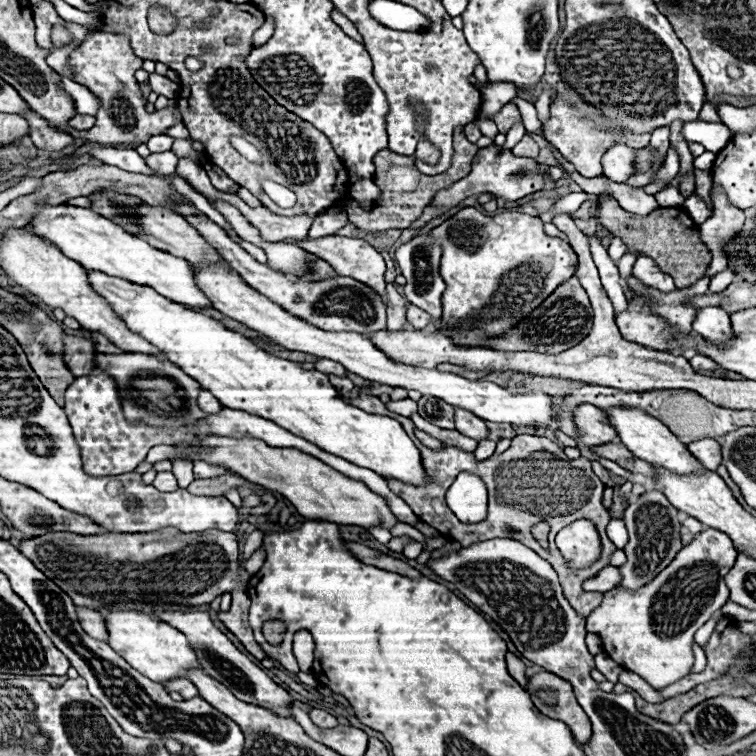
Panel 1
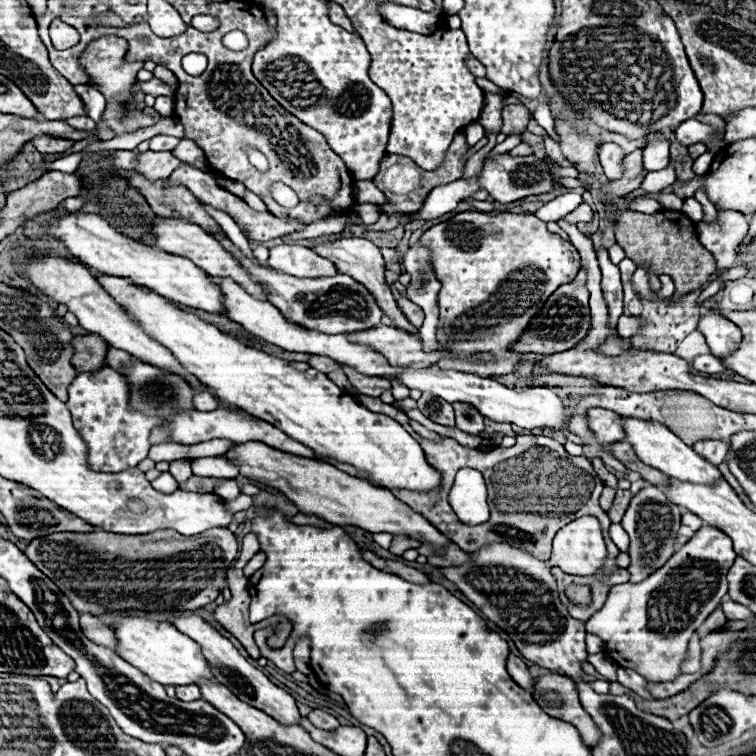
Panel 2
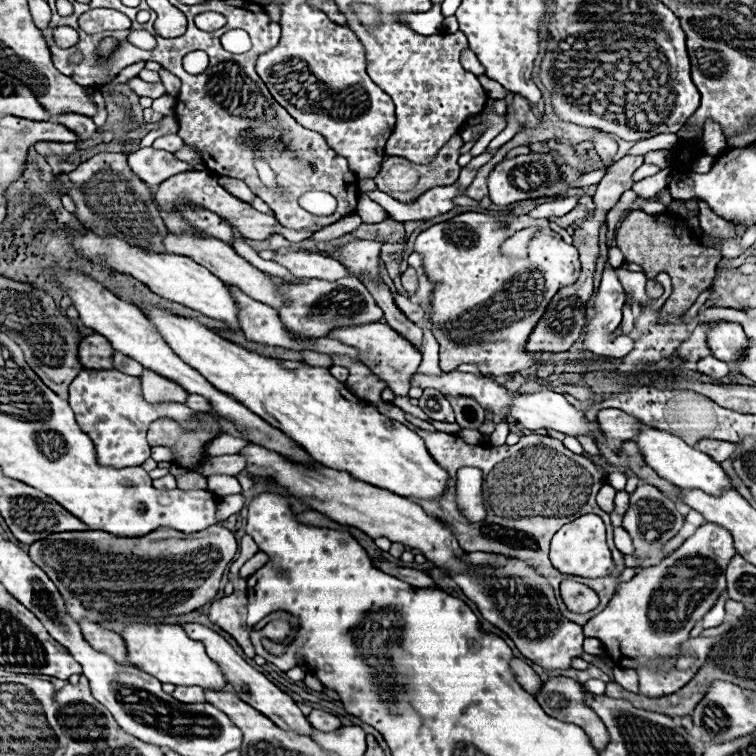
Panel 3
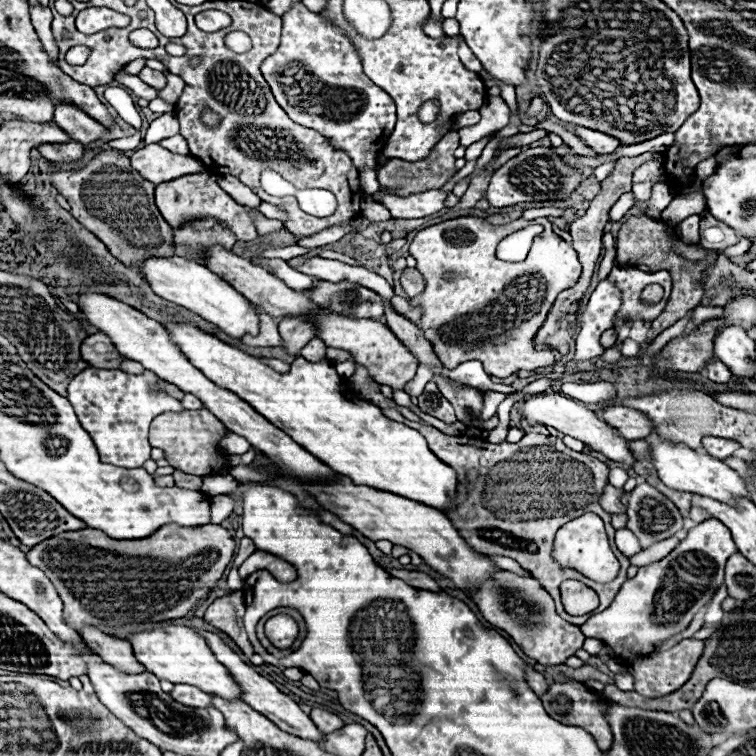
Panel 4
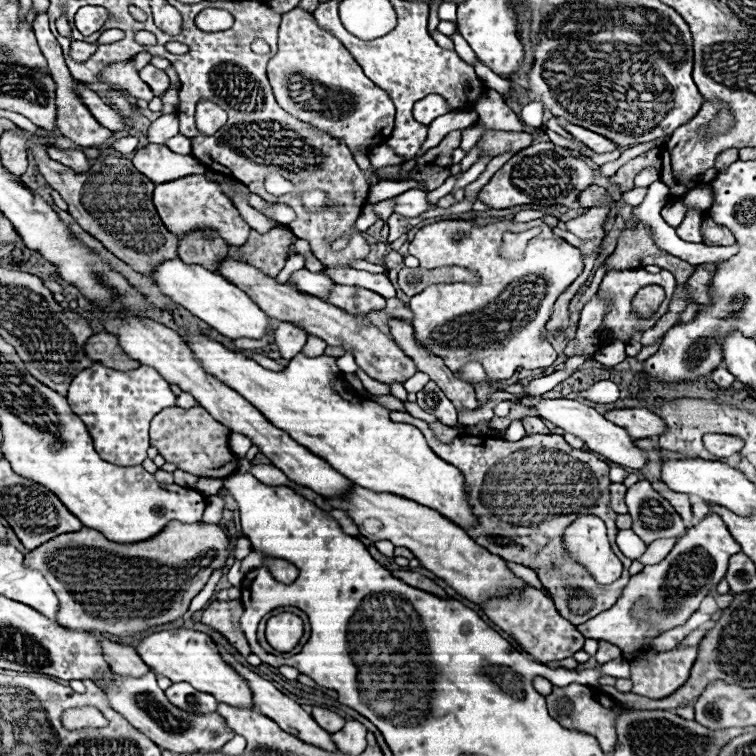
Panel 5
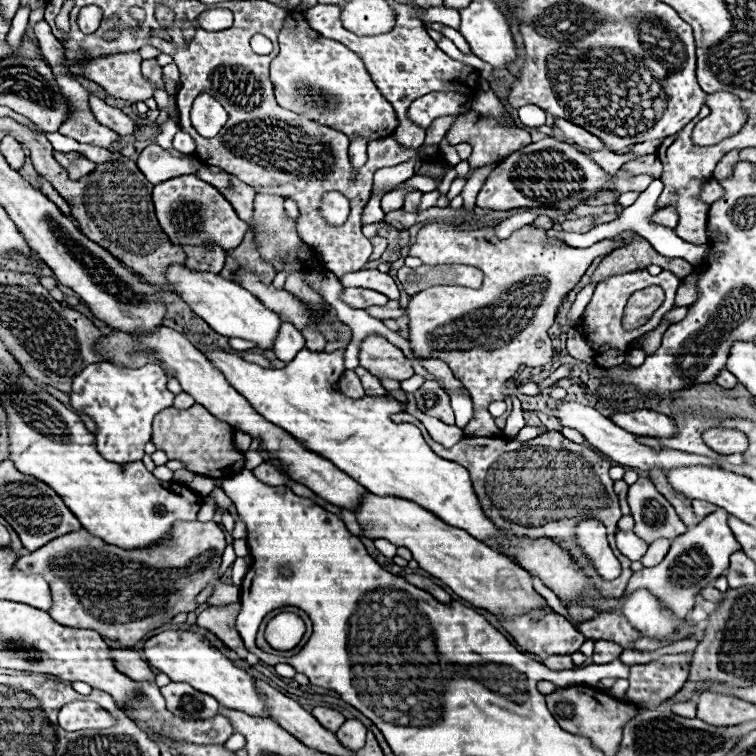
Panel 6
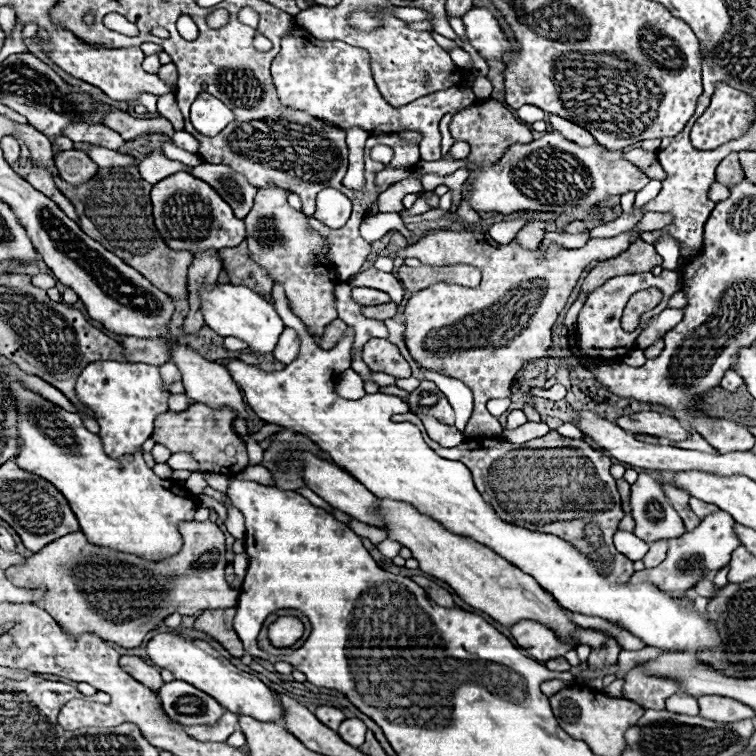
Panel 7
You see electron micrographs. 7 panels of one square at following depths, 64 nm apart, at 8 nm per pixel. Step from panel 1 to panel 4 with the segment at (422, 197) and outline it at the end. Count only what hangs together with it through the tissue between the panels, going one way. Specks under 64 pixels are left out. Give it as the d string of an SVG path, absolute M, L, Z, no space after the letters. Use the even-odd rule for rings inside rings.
M452 130L450 134L446 134L436 148L430 152L428 158L420 160L420 162L406 162L406 160L398 160L398 158L390 158L388 164L378 168L378 182L382 188L394 190L396 196L408 196L408 194L416 194L416 192L426 192L432 188L442 188L448 180L454 178L454 150L460 146L460 136L456 130Z

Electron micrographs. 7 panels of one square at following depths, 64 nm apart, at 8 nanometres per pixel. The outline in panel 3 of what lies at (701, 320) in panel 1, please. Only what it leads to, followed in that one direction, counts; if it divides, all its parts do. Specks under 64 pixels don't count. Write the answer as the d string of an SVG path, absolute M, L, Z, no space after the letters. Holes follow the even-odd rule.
M706 322L712 324L708 330L708 346L712 350L712 356L724 360L724 362L734 362L740 358L744 348L748 346L748 338L742 330L740 324L734 322Z

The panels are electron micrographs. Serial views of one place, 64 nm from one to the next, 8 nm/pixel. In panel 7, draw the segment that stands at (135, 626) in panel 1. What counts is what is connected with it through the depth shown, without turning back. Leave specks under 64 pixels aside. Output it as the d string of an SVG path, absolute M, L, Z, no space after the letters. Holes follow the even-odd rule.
M162 632L162 634L156 634L148 642L146 652L154 666L170 670L174 674L174 680L184 680L184 682L196 686L198 690L204 690L206 694L216 698L220 702L220 706L224 706L226 710L236 712L236 714L248 714L260 722L282 724L282 718L280 718L282 706L280 706L278 698L274 698L272 690L264 682L260 682L256 676L238 670L234 664L230 664L230 660L226 660L210 644L190 638L190 636L184 636L184 634Z

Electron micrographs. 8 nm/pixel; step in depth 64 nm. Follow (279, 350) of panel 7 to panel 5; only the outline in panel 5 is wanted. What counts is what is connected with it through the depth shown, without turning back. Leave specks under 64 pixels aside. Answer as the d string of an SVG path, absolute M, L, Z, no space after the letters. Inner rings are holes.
M278 322L274 336L276 336L276 344L280 348L280 354L288 360L294 358L296 354L300 354L300 350L304 348L304 344L308 340L308 332L292 322Z

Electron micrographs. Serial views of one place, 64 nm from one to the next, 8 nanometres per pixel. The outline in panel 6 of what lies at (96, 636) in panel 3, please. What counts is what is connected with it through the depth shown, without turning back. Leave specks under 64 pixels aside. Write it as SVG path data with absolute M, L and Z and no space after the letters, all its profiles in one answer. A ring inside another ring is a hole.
M130 648L112 650L112 660L114 660L116 670L120 670L122 674L128 674L128 678L132 680L154 680L156 678L148 662L144 662L136 650L130 650Z

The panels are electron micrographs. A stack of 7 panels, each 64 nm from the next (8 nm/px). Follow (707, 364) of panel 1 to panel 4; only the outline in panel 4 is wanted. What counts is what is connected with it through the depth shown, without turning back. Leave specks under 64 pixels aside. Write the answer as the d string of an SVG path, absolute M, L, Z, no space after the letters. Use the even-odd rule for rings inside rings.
M708 362L708 366L704 368L706 370L706 376L712 380L712 382L718 382L718 384L726 384L732 376L732 372L728 370L728 366L724 366L722 362Z

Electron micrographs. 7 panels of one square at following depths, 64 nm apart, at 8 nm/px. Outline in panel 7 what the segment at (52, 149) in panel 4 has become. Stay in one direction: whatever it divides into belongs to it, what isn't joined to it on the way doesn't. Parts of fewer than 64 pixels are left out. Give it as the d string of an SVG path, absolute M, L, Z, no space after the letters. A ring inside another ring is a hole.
M80 150L62 152L54 158L54 162L58 166L60 176L70 184L88 182L98 172L98 166Z

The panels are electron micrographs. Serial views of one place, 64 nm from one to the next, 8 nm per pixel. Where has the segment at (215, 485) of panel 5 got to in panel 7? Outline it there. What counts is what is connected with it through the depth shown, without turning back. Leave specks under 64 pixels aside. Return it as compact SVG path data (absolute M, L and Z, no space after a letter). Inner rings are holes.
M192 472L192 476L186 480L186 488L192 494L202 494L204 488L208 488L208 482L204 480L204 474L202 472Z

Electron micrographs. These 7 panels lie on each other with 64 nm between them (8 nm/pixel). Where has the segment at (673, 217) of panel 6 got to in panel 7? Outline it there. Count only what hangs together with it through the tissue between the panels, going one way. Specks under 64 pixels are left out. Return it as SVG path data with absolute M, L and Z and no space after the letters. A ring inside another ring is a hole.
M646 212L642 222L636 226L636 230L656 230L656 228L664 228L672 224L672 216L670 214L654 214L654 212Z

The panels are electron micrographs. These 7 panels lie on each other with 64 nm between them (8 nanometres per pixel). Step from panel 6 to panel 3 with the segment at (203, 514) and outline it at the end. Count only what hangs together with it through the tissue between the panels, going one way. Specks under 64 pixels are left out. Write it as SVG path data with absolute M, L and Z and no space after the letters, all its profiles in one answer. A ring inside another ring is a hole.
M234 494L234 496L224 496L218 500L218 518L226 520L228 516L240 512L246 506L246 498L242 494Z

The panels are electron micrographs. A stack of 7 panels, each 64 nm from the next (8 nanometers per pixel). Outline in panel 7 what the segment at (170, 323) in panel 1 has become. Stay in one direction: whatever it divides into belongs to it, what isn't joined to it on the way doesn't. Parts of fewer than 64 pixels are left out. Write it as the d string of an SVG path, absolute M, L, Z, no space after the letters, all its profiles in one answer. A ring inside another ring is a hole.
M281 285L273 286L272 297L285 326L294 328L302 338L302 348L296 360L278 372L264 372L238 358L230 358L224 364L226 370L230 370L232 380L244 392L248 406L260 420L312 438L312 442L316 442L316 446L320 446L320 450L324 450L336 466L362 482L378 498L408 502L422 514L432 516L446 530L486 544L520 570L532 574L544 590L554 594L554 598L572 612L618 622L634 636L642 638L648 646L656 648L688 648L690 652L698 652L720 644L716 626L694 610L692 600L676 600L660 592L650 582L610 584L602 568L588 556L574 550L566 540L502 522L494 514L492 506L484 502L472 482L470 470L462 462L440 458L424 442L414 424L390 420L394 414L410 410L398 396L382 392L365 394L360 400L346 400L338 396L334 386L338 372L344 372L350 362L350 348L354 340L352 328L346 330L336 348L322 350L306 334L302 320L290 311Z

